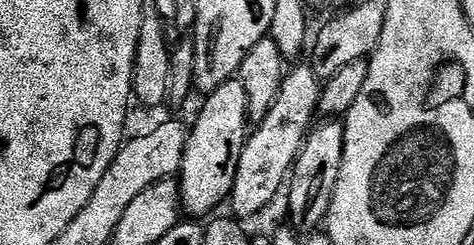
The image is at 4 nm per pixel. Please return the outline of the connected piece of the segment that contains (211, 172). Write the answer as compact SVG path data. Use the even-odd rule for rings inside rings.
M233 79L217 86L217 90L206 93L203 109L199 117L189 128L183 167L177 177L179 182L179 199L181 208L188 217L210 217L219 203L230 197L235 179L237 166L241 162L241 150L247 145L249 121L247 118L247 95L245 86L239 79Z

